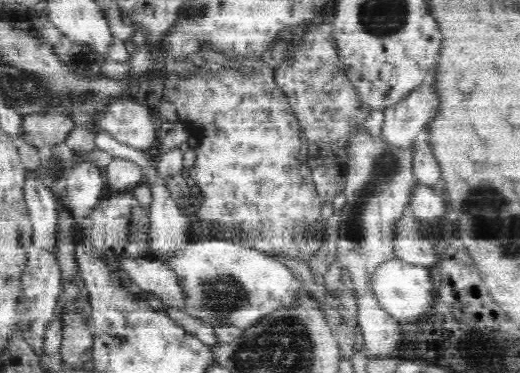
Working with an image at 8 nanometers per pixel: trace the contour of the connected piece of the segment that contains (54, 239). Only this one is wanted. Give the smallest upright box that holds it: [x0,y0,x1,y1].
[23,177,60,253]

